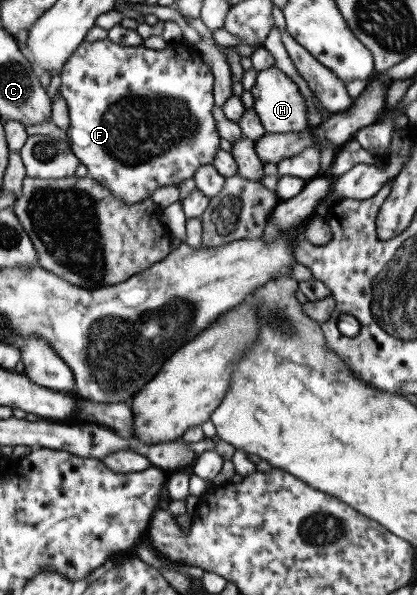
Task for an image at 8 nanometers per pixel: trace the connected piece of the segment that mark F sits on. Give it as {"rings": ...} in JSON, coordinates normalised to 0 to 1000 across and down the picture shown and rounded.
{"rings":[[[237,66],[209,72],[199,69],[175,91],[156,103],[146,114],[144,143],[139,155],[151,161],[161,180],[163,213],[158,229],[165,232],[168,252],[175,261],[197,274],[209,286],[209,297],[228,303],[237,311],[252,313],[276,333],[321,343],[360,331],[362,323],[379,314],[424,313],[439,301],[463,297],[472,282],[482,277],[506,276],[516,255],[525,250],[525,224],[513,217],[513,202],[506,193],[506,182],[513,176],[508,161],[511,128],[501,113],[487,106],[475,92],[468,77],[429,69],[400,72],[386,84],[353,82],[353,79],[288,79],[261,69]]]}

